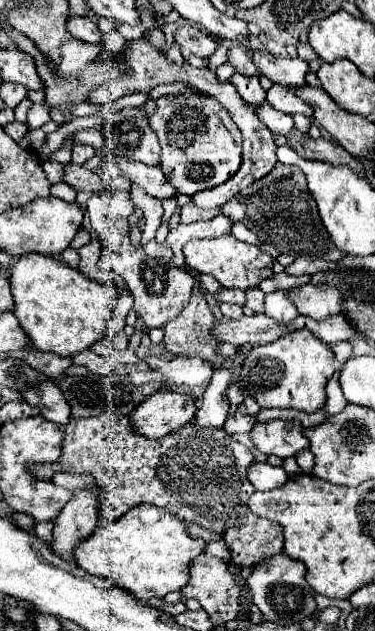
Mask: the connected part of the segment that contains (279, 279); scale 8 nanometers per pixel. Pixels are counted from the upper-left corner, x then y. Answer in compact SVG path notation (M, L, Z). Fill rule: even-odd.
M279 273L279 275L273 275L269 277L267 281L261 281L259 289L263 293L273 293L273 291L281 291L281 289L295 289L295 287L301 287L305 283L309 283L311 277L303 275L303 277L293 277L293 275L287 275L287 273Z

